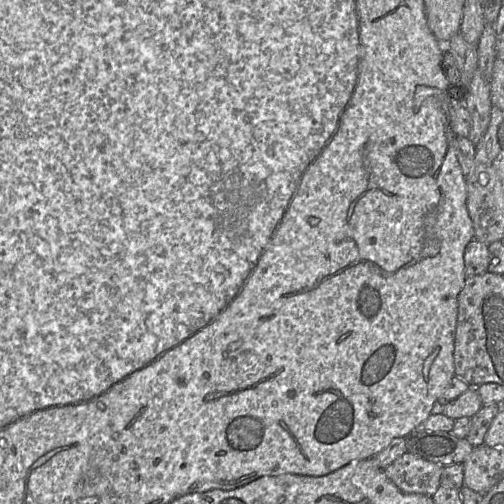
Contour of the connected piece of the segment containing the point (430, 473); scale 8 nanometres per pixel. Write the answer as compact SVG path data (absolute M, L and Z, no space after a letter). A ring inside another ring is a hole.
M405 452L384 469L387 478L404 493L432 497L440 486L443 467Z

